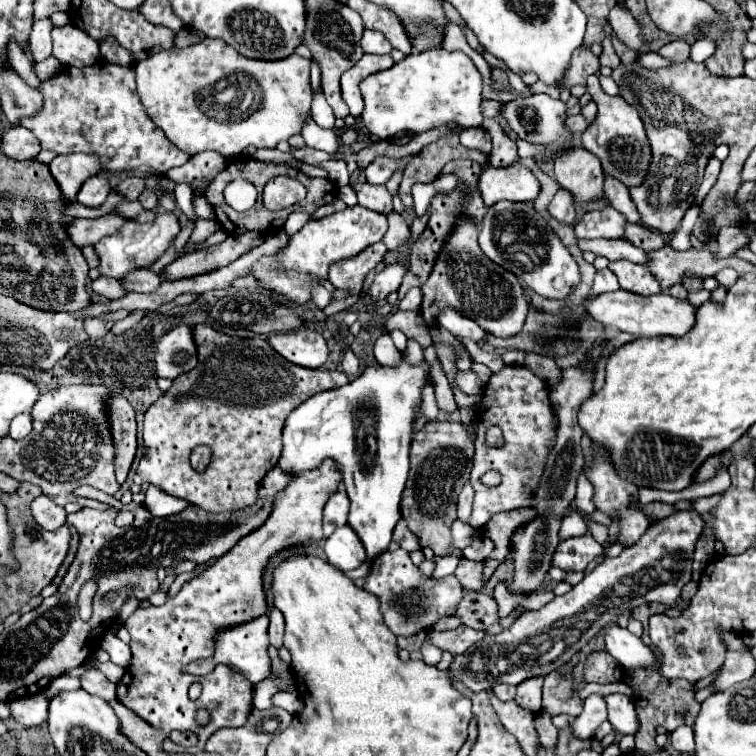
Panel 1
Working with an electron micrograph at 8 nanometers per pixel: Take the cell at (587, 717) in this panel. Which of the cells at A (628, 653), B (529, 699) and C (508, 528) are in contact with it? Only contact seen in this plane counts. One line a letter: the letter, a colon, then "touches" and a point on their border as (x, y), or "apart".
A: apart
B: apart
C: apart

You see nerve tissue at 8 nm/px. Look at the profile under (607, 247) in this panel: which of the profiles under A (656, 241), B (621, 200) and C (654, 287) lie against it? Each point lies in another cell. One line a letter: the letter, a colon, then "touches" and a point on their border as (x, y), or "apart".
A: touches (636, 246)
B: apart
C: touches (630, 261)

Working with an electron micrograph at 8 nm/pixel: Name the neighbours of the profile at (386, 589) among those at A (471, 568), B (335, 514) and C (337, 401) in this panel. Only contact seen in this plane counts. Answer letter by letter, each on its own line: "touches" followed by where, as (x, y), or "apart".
A: touches (459, 582)
B: apart
C: touches (379, 554)

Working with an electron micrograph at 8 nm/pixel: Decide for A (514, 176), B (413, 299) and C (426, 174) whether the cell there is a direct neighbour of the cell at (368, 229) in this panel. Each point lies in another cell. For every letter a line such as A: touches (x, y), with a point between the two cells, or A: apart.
A: apart
B: apart
C: apart

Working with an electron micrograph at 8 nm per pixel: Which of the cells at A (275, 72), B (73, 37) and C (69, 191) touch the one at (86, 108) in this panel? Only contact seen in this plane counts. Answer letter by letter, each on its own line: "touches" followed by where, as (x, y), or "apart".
A: touches (154, 120)
B: touches (82, 66)
C: touches (87, 153)

